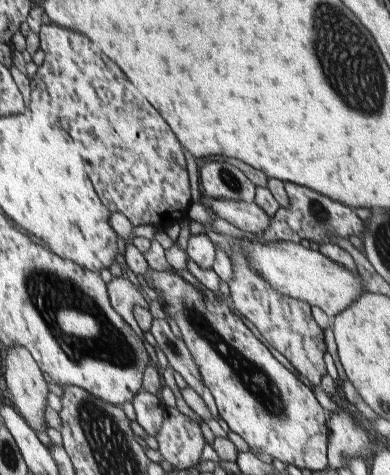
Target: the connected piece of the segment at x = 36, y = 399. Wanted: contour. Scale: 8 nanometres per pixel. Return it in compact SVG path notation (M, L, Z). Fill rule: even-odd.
M25 346L6 347L3 349L3 375L7 388L14 401L12 406L26 419L26 422L36 431L45 431L45 408L48 406L48 384L42 375L42 370L34 360L31 352Z

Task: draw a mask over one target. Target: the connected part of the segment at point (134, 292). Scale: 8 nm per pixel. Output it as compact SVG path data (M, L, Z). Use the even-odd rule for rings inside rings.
M113 276L112 281L108 284L108 292L110 293L111 304L116 312L135 329L139 337L144 338L143 330L137 323L133 310L136 305L148 309L149 303L146 302L136 286L129 279L126 280L122 276L121 278Z

